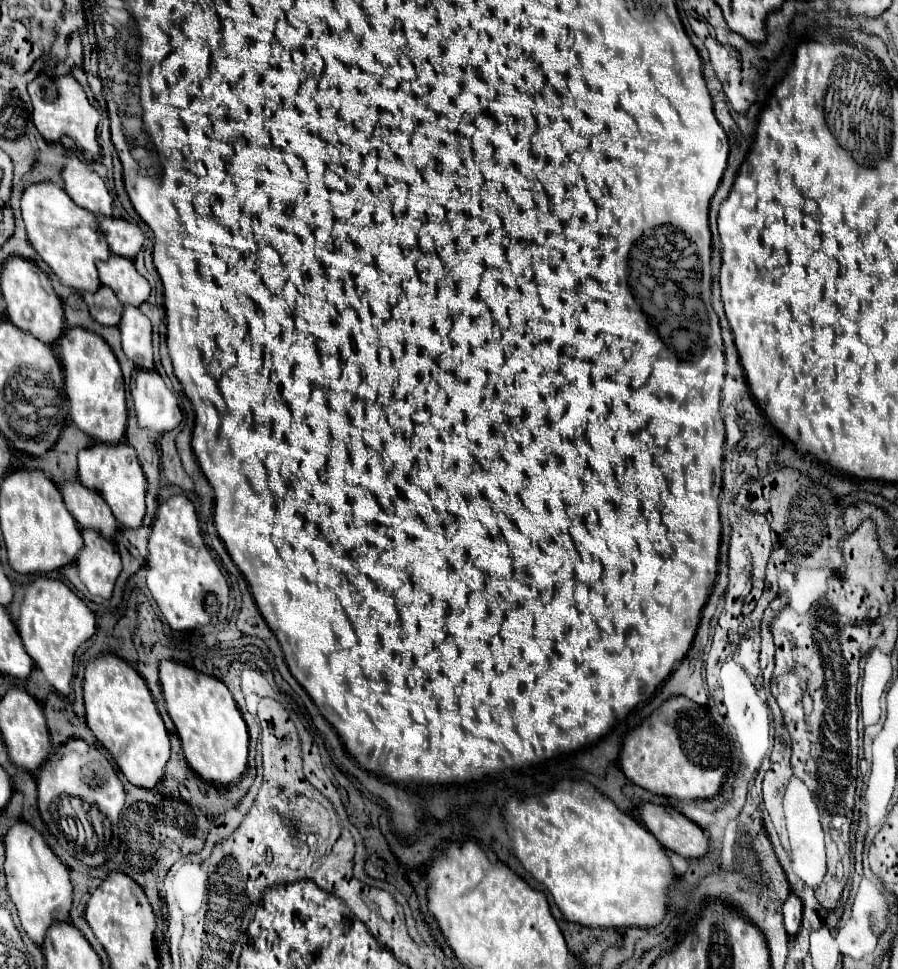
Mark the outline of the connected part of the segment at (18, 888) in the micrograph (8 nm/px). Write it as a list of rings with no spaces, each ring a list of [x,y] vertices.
[[[19,821],[13,829],[7,831],[5,837],[5,877],[7,877],[7,893],[17,907],[21,927],[29,935],[35,945],[43,945],[45,933],[51,923],[69,921],[73,887],[69,881],[69,869],[59,861],[59,857],[49,849],[39,831],[35,831],[29,823]]]

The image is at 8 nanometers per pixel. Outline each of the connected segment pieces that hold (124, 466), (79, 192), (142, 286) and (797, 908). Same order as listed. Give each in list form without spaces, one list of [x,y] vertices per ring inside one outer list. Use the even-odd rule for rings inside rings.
[[[95,443],[83,451],[79,451],[79,481],[87,487],[103,495],[107,505],[111,507],[115,519],[123,527],[137,529],[143,523],[145,515],[145,493],[147,493],[147,481],[143,475],[143,469],[137,461],[135,449],[127,443],[119,445],[105,445],[105,443]]]
[[[67,157],[61,175],[65,181],[65,191],[79,207],[91,211],[97,217],[113,215],[111,193],[107,191],[103,179],[85,163],[81,163],[77,157]]]
[[[111,255],[109,261],[99,263],[97,269],[99,269],[101,285],[113,289],[113,293],[117,295],[117,299],[123,305],[139,307],[141,303],[145,303],[149,299],[151,287],[147,283],[147,279],[137,273],[131,259]]]
[[[789,893],[787,901],[783,903],[783,919],[787,933],[795,935],[801,925],[801,899],[795,893]]]

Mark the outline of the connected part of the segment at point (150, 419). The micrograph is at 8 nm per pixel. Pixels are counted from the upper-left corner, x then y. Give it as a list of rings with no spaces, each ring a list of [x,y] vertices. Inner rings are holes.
[[[137,369],[131,379],[131,397],[135,401],[139,425],[155,433],[175,429],[183,415],[177,397],[165,387],[161,375],[157,371]]]

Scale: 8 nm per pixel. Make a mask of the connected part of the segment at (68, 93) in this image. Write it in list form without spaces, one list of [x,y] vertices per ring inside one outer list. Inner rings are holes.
[[[37,75],[29,87],[29,97],[31,97],[31,119],[37,127],[37,131],[43,135],[47,143],[57,143],[63,135],[69,135],[75,143],[75,147],[83,153],[85,161],[89,159],[99,159],[101,157],[101,147],[97,143],[97,125],[99,125],[99,113],[97,109],[87,101],[87,95],[83,87],[75,81],[73,75],[63,75],[63,77],[49,77],[49,75]]]

